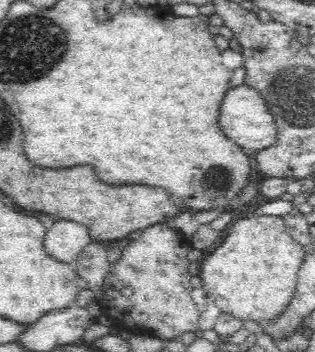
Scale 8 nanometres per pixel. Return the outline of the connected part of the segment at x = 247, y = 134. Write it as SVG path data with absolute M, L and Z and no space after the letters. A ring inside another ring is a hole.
M246 83L236 87L230 86L226 92L220 108L220 128L245 152L265 149L277 139L277 126L265 98Z

